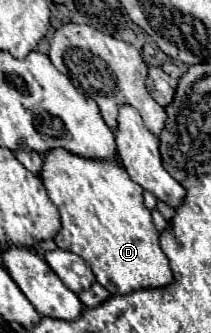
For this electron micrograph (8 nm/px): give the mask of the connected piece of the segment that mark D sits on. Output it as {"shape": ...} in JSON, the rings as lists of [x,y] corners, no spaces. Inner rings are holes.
{"shape":[[[51,150],[51,154],[45,154],[45,156],[43,156],[43,178],[41,178],[41,180],[43,180],[45,188],[47,188],[49,198],[53,200],[53,204],[55,204],[55,206],[59,208],[59,212],[61,212],[61,224],[63,224],[63,226],[61,226],[59,234],[55,236],[55,244],[57,244],[61,250],[69,250],[69,252],[81,256],[81,258],[91,266],[91,270],[93,270],[93,274],[95,274],[97,282],[99,282],[101,286],[105,286],[113,296],[115,296],[115,294],[131,294],[131,292],[143,290],[143,288],[163,288],[163,286],[169,286],[169,284],[173,282],[173,270],[171,270],[171,266],[169,266],[167,256],[163,254],[163,250],[161,250],[161,246],[159,246],[159,232],[157,232],[155,226],[153,226],[151,212],[143,206],[143,188],[141,188],[139,184],[135,184],[135,182],[129,178],[129,174],[127,174],[127,170],[123,170],[121,162],[85,160],[85,158],[79,158],[79,156],[75,156],[75,154],[67,154],[67,150]]]}

